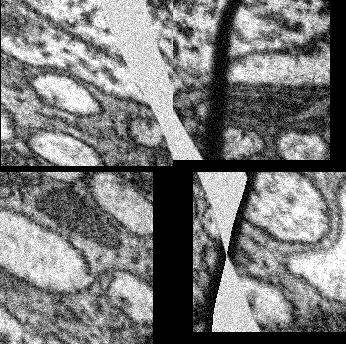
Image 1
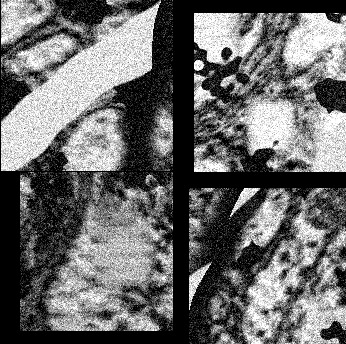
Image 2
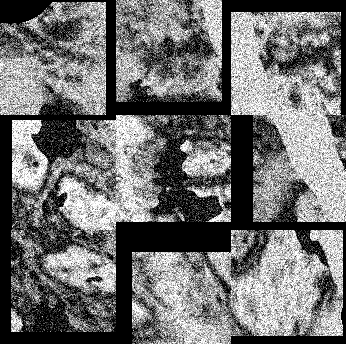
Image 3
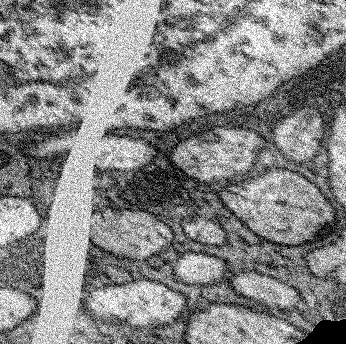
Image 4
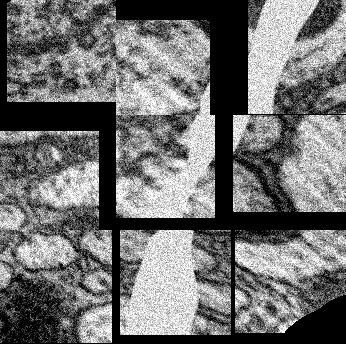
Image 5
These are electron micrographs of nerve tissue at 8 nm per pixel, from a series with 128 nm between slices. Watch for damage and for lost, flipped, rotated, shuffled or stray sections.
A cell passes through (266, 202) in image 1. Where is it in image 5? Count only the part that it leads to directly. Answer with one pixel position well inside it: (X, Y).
(202, 201)

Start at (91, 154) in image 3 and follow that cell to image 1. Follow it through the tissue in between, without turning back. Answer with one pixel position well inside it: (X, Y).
(150, 133)

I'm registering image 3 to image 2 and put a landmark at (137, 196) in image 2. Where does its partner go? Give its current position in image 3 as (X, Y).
(177, 29)

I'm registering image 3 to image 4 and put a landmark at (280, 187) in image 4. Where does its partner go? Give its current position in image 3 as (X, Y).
(223, 198)

